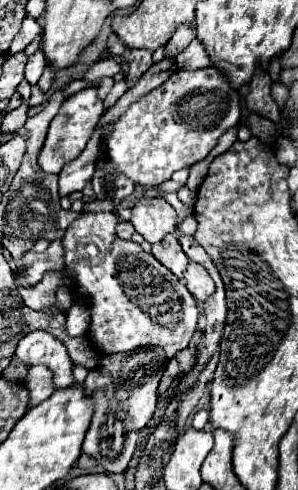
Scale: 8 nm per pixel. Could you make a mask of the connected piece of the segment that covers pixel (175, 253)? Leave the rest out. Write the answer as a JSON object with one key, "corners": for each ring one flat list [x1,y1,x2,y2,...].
{"corners":[[171,233,167,235,163,241,155,243,151,247,151,255,161,263,165,265,177,279,183,279,183,271,189,263,189,257,181,251,181,245,177,243,177,237]]}

